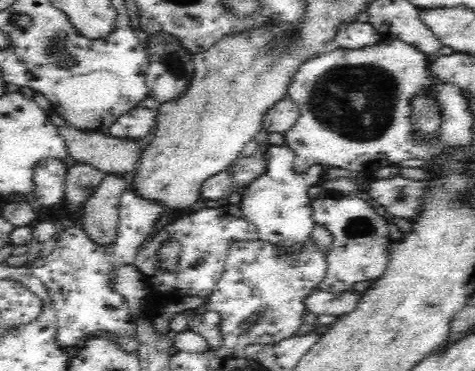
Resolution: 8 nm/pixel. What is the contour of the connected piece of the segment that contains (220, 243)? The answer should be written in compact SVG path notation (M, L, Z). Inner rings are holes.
M206 207L196 212L187 212L177 215L174 222L162 229L157 229L147 245L141 249L133 260L133 265L146 275L152 285L154 293L168 297L169 301L177 301L187 295L196 295L207 299L215 289L217 282L225 271L228 249L234 242L259 239L257 226L254 226L244 217L235 217L229 214L225 207ZM167 239L177 239L182 246L179 269L169 273L157 269L158 259L156 252L161 243Z

